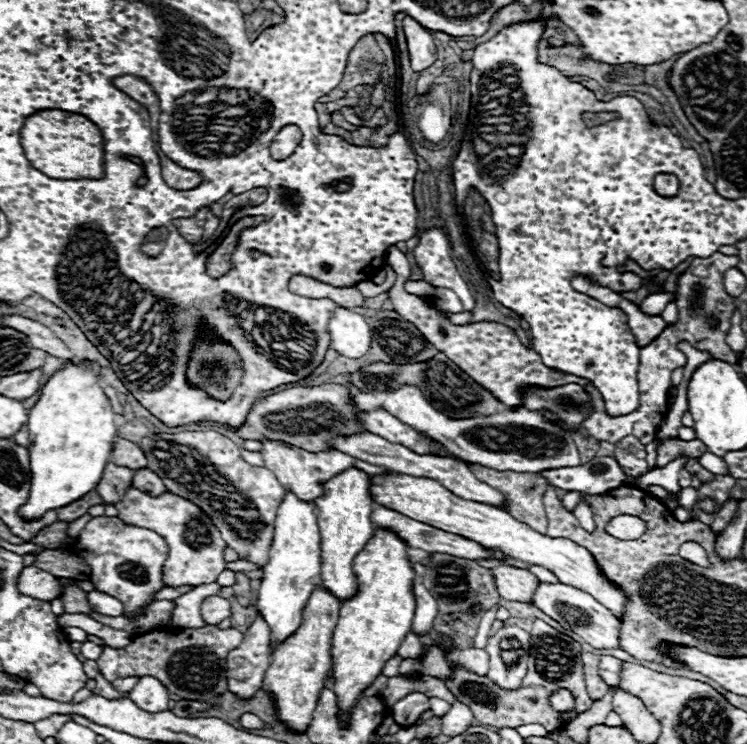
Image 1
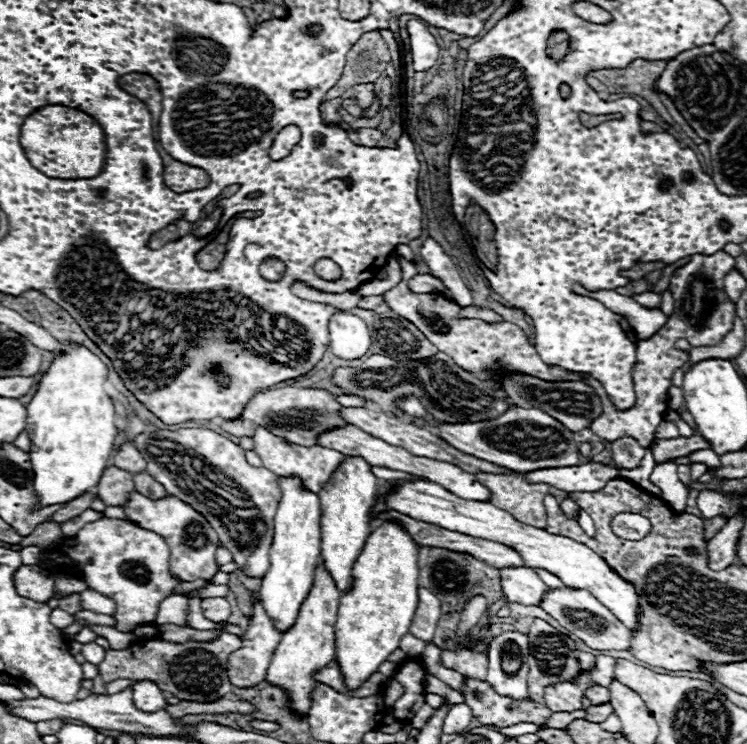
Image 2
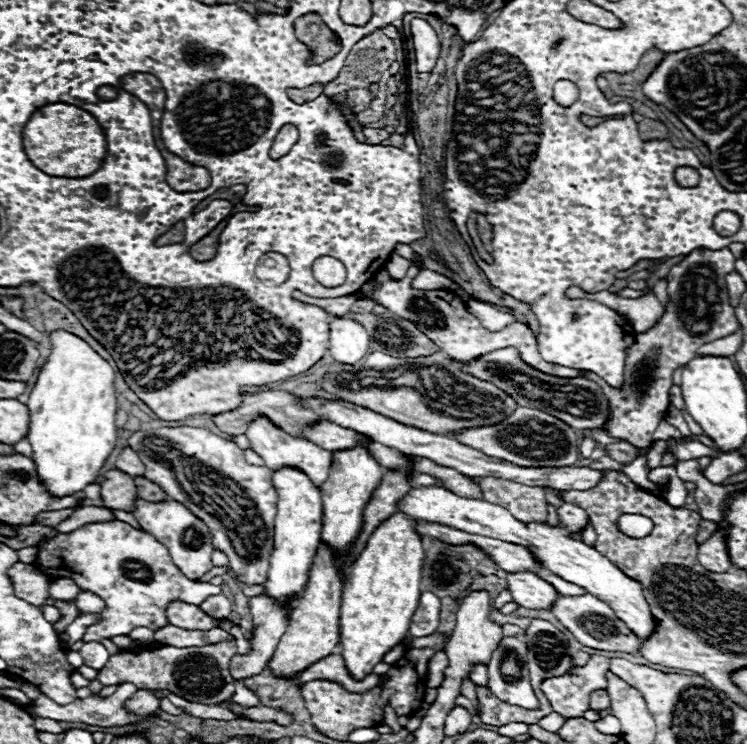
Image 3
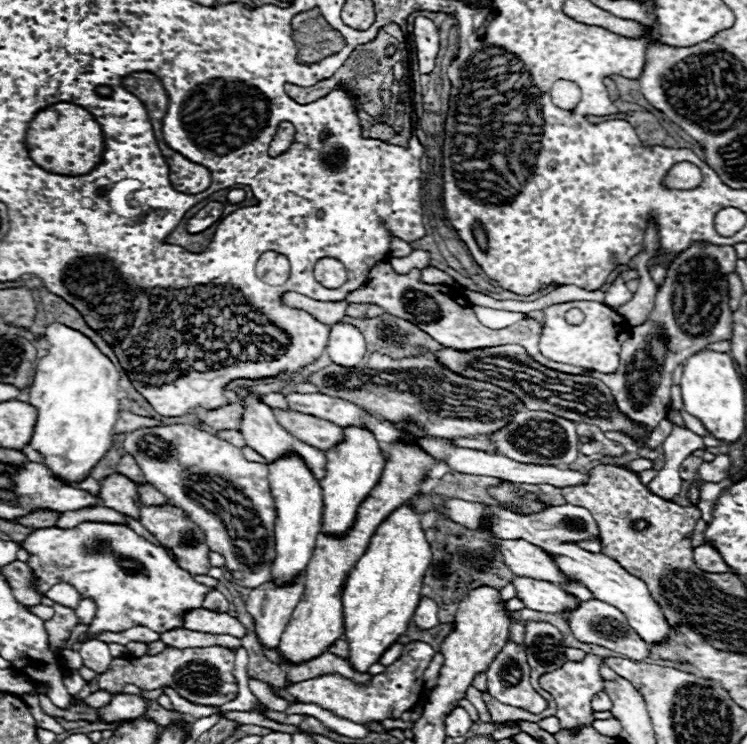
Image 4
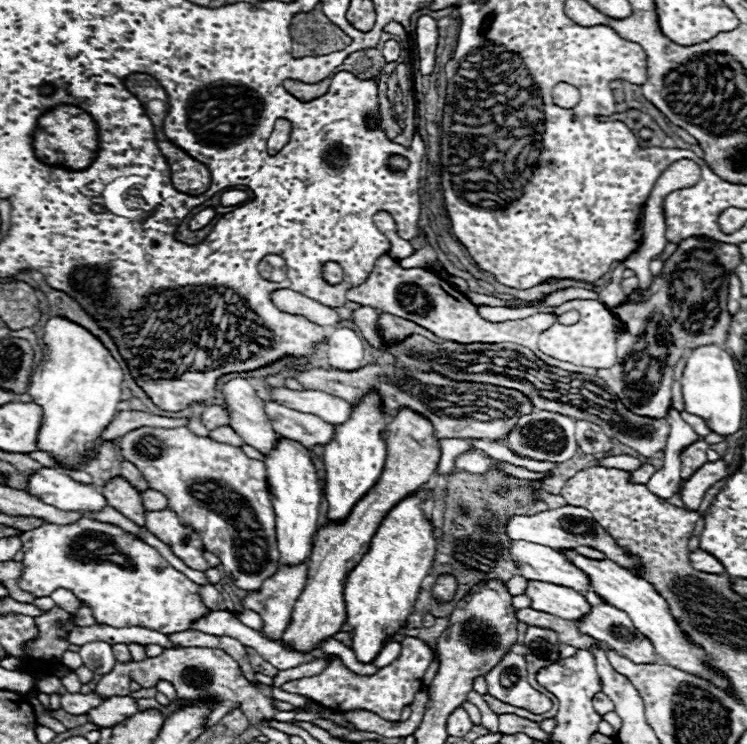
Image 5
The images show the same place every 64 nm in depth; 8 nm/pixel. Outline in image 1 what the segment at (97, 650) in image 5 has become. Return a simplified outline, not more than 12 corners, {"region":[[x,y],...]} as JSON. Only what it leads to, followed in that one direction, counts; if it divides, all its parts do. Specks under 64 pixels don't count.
{"region":[[94,642],[82,644],[86,660],[98,660],[102,646]]}

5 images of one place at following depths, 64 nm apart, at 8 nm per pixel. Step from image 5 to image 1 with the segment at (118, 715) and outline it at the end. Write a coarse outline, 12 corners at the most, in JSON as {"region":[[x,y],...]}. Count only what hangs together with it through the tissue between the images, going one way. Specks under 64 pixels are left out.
{"region":[[142,676],[130,698],[146,712],[168,710],[170,692]]}

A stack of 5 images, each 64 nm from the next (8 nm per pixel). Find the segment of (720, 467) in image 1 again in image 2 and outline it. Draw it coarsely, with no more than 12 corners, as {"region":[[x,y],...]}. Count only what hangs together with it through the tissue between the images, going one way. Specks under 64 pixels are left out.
{"region":[[694,450],[688,458],[707,468],[718,468],[720,456],[712,450]]}

